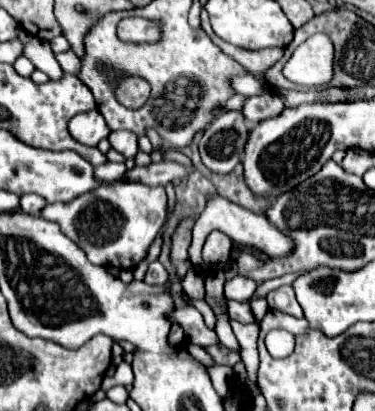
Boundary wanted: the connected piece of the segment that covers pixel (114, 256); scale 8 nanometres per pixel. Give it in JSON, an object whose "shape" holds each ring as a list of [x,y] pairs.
{"shape":[[[112,184],[100,186],[66,204],[48,204],[40,216],[56,220],[66,236],[74,240],[98,266],[114,266],[132,270],[142,260],[142,252],[154,242],[154,234],[162,228],[167,216],[166,190],[162,186],[148,188],[142,184]]]}

